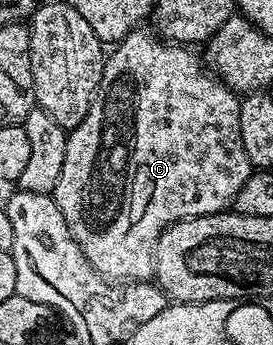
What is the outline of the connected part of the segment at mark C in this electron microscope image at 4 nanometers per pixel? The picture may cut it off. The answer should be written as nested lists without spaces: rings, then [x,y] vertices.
[[[137,28],[131,30],[121,42],[115,43],[116,50],[104,59],[104,71],[100,87],[96,89],[94,100],[82,120],[69,133],[66,144],[66,160],[62,163],[62,173],[58,184],[52,189],[53,200],[58,204],[66,226],[74,240],[82,248],[86,260],[102,277],[116,284],[135,284],[153,277],[156,269],[156,245],[167,226],[173,226],[187,218],[201,218],[211,214],[225,213],[235,203],[238,192],[246,180],[253,174],[254,168],[248,163],[246,148],[242,148],[242,128],[240,127],[240,98],[235,92],[221,82],[207,65],[195,54],[195,49],[184,44],[173,44],[159,36],[151,29]]]

